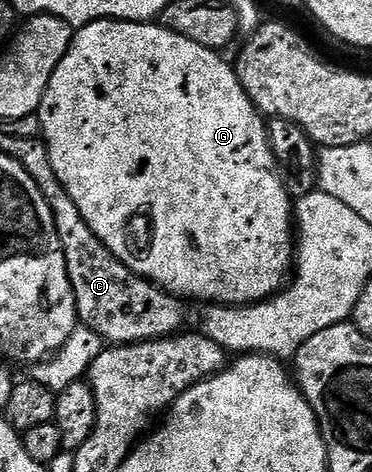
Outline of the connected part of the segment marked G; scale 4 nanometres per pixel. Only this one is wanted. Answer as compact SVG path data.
M96 20L90 24L85 24L82 28L74 31L73 41L63 58L63 62L59 62L55 74L51 74L51 82L47 82L47 90L43 94L43 102L39 109L41 136L43 137L45 149L49 151L51 166L55 170L59 182L63 182L67 194L71 194L71 202L75 202L75 206L79 206L79 214L83 214L87 226L91 226L91 230L99 238L99 242L103 242L103 246L107 246L107 250L111 250L111 254L115 254L115 258L119 258L119 262L123 262L123 266L127 266L135 274L143 277L144 280L151 281L157 287L162 288L164 292L185 302L190 302L189 300L206 300L204 303L209 306L257 304L260 300L267 300L276 296L282 288L286 287L287 281L290 279L291 269L295 264L295 204L289 195L289 191L285 188L285 183L281 180L281 173L277 171L277 160L273 156L273 151L269 145L269 129L266 117L257 111L256 106L251 102L251 98L243 90L234 65L230 61L228 64L221 56L224 55L220 51L207 46L199 46L199 42L191 42L191 38L183 38L177 32L173 32L157 22Z

